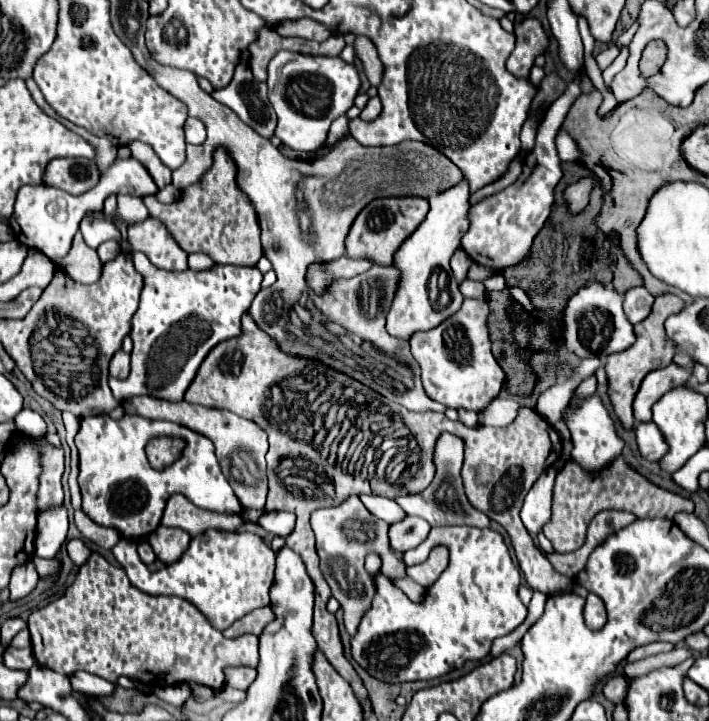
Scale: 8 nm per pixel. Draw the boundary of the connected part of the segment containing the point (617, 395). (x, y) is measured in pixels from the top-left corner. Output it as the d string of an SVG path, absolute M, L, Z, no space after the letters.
M662 295L662 297L656 297L650 315L648 315L644 321L640 321L640 323L634 325L634 335L636 335L634 345L632 345L630 349L622 351L622 353L610 355L608 361L606 361L608 397L610 397L610 403L612 403L612 407L614 407L614 413L616 413L616 417L620 419L620 423L622 423L624 429L632 429L632 425L634 425L632 401L634 401L634 395L636 395L638 389L640 389L642 379L644 379L650 371L654 371L654 369L668 367L668 365L672 363L672 357L676 355L674 345L670 345L670 341L666 341L664 321L666 321L668 315L678 313L678 309L682 309L682 307L684 307L684 301L678 299L676 295Z

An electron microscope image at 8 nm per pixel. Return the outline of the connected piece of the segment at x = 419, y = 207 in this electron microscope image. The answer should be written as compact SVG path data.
M390 197L390 199L374 199L368 203L358 217L354 219L350 233L346 237L346 257L348 259L368 259L374 265L390 265L392 255L398 245L422 223L422 217L428 213L428 201L420 197Z

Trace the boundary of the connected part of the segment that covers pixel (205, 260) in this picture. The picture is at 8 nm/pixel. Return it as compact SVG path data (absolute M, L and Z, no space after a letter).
M192 253L190 257L188 257L188 265L192 267L193 270L206 270L214 265L214 262L208 255L204 255L203 253Z

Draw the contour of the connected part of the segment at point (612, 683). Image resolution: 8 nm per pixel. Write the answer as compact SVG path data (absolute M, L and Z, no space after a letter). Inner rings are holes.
M612 677L606 681L606 685L602 687L602 693L606 699L610 699L612 703L622 703L624 701L624 695L626 695L626 689L628 689L628 681L626 677Z

